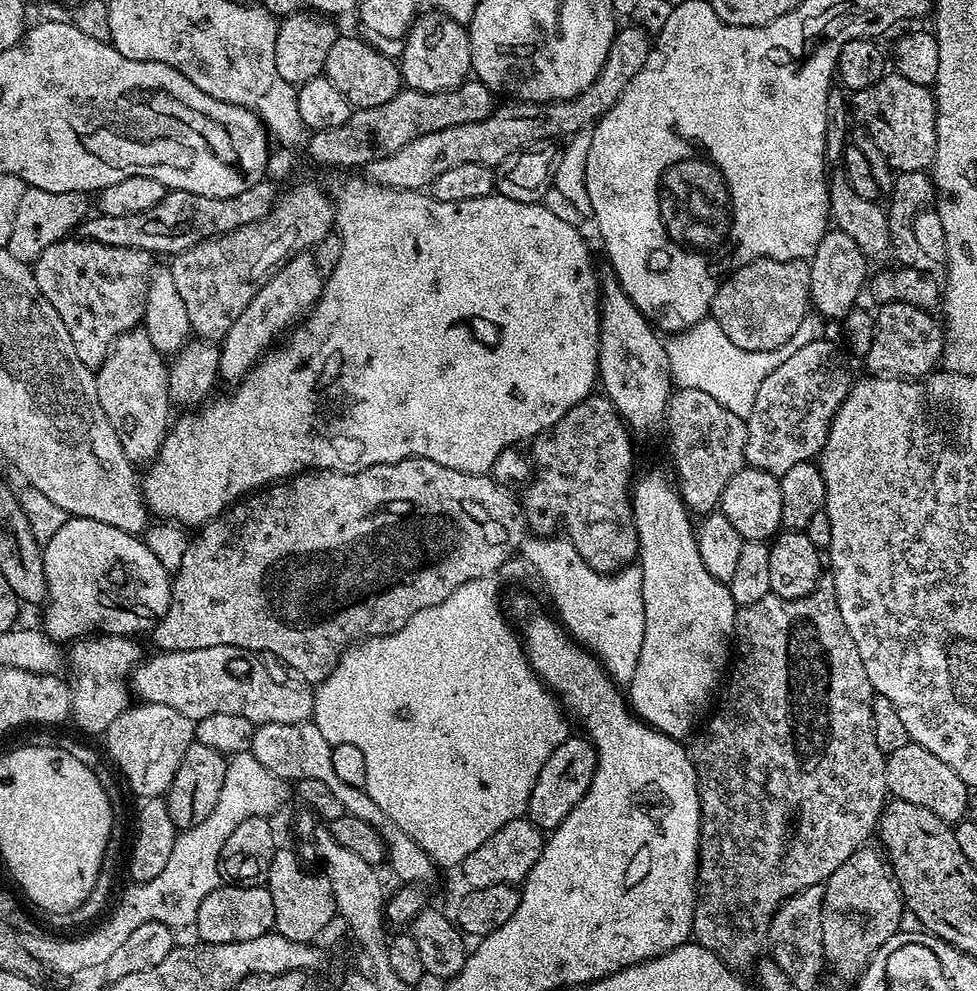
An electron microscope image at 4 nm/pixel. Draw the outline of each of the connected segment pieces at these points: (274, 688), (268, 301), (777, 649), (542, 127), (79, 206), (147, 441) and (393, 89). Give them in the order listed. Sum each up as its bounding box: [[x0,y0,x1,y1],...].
[[130,646,316,726],[219,251,325,382],[690,575,889,970],[367,27,650,192],[4,187,90,263],[95,326,170,466],[322,34,402,109]]

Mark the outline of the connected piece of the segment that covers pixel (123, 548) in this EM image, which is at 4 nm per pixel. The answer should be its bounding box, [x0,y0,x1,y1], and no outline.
[42,516,170,642]

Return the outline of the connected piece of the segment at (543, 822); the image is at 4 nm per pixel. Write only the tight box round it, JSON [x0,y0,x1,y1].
[526,734,596,830]

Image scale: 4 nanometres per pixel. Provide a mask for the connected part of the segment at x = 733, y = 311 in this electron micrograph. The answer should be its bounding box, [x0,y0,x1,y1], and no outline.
[710,258,810,350]

